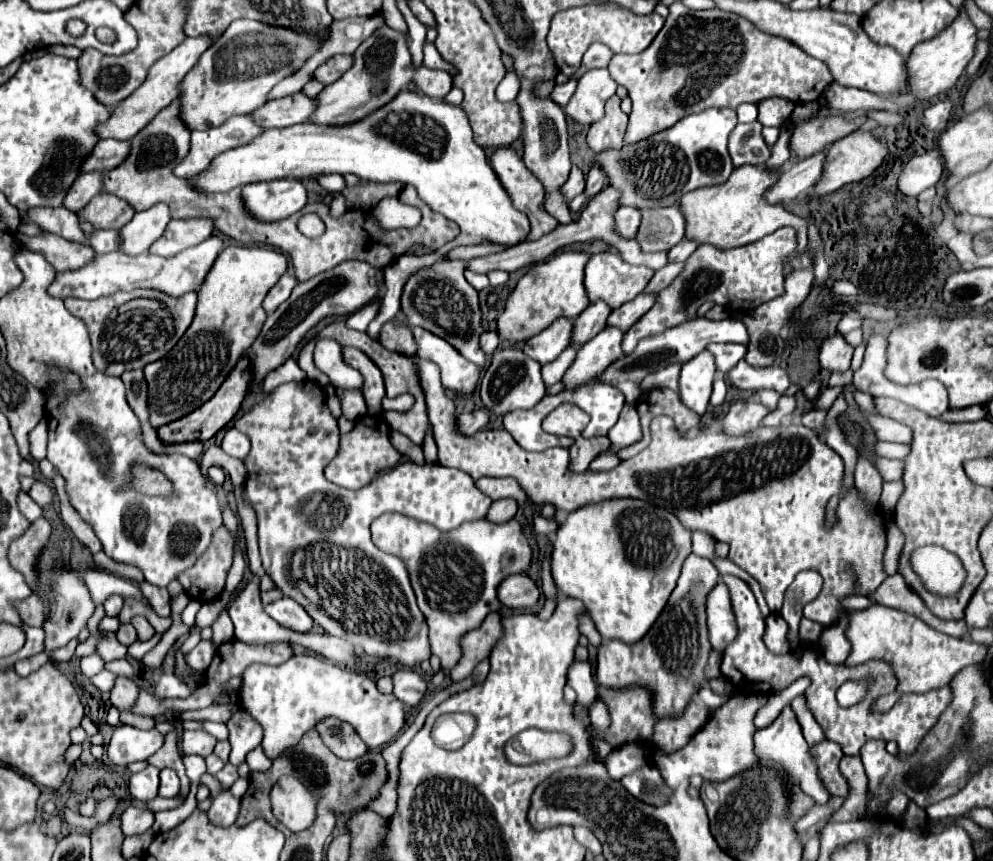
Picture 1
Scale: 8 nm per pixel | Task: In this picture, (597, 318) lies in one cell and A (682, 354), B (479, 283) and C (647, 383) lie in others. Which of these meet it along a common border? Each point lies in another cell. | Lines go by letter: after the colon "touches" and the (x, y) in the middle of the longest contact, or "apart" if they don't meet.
A: apart
B: apart
C: apart

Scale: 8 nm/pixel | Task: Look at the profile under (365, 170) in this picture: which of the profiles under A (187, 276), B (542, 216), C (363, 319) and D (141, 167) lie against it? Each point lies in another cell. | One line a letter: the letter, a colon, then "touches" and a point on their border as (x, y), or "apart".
A: apart
B: touches (510, 198)
C: touches (377, 314)
D: touches (436, 212)

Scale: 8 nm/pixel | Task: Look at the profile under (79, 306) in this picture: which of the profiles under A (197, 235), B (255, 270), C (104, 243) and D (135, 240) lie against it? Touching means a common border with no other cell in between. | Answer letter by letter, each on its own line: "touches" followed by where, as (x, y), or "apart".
A: apart
B: touches (179, 339)
C: apart
D: apart

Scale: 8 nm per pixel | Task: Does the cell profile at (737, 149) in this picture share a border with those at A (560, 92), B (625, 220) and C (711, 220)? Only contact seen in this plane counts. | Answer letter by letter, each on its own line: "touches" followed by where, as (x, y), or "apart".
A: apart
B: apart
C: touches (749, 164)

